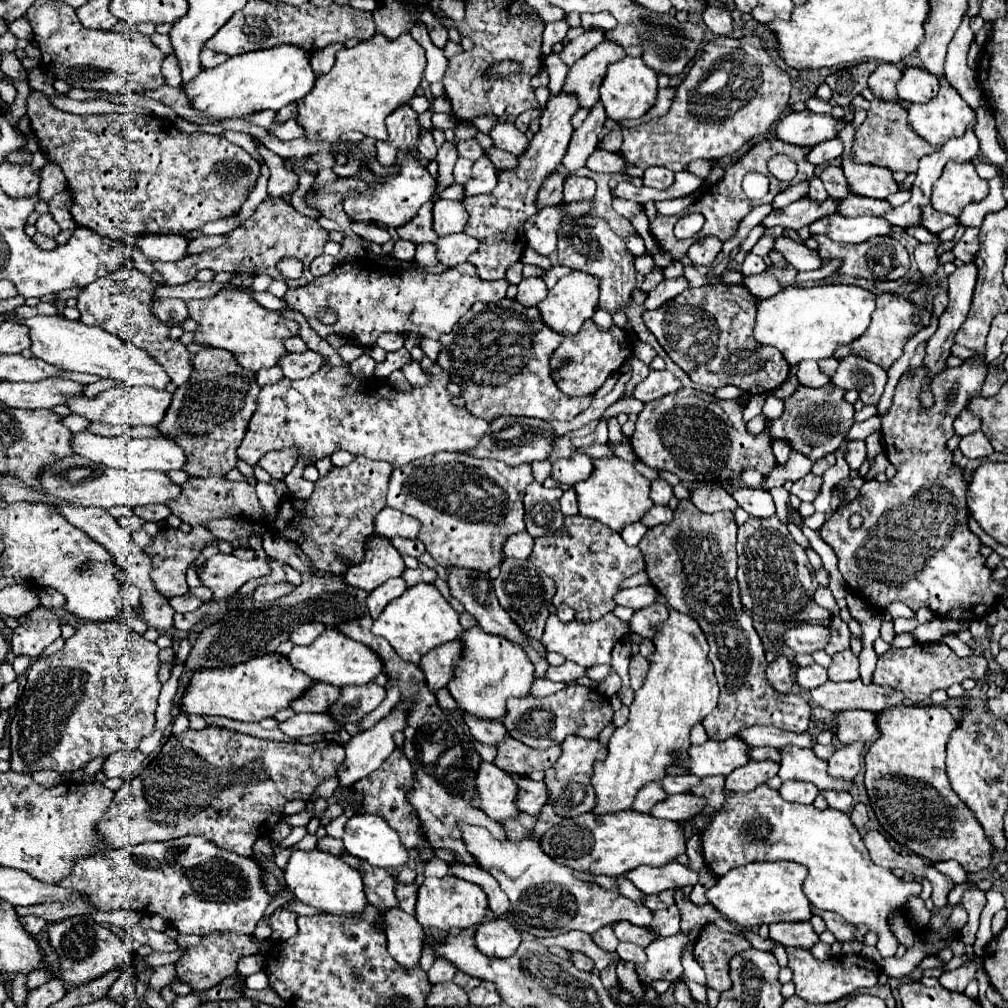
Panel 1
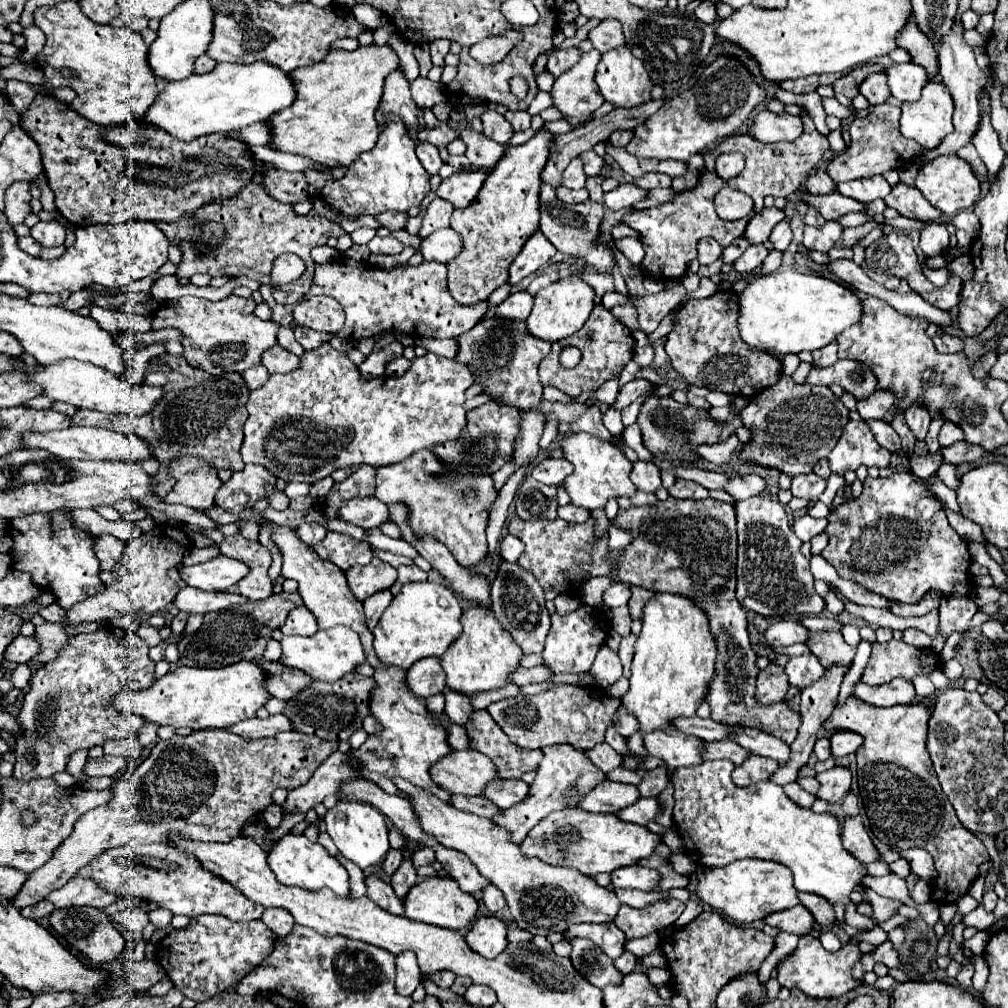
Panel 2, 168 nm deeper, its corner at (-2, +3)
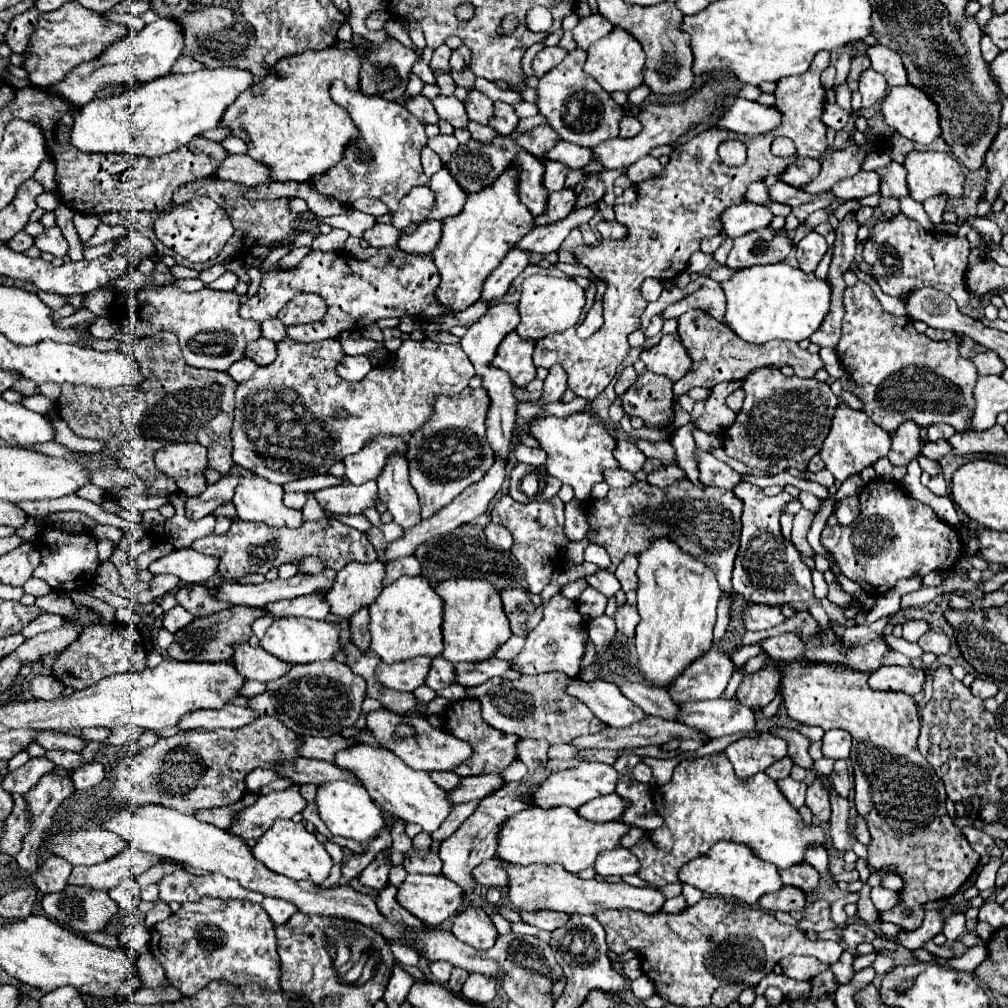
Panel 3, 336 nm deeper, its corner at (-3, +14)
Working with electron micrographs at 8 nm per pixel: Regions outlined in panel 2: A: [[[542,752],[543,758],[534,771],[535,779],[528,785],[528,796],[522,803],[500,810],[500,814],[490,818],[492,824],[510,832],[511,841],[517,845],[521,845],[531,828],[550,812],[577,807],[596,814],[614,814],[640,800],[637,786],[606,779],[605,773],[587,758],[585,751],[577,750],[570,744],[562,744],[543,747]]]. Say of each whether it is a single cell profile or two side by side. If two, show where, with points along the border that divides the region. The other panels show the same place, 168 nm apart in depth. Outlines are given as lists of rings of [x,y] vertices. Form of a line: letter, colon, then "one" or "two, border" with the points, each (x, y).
A: two, border (605, 779), (593, 787), (576, 806)

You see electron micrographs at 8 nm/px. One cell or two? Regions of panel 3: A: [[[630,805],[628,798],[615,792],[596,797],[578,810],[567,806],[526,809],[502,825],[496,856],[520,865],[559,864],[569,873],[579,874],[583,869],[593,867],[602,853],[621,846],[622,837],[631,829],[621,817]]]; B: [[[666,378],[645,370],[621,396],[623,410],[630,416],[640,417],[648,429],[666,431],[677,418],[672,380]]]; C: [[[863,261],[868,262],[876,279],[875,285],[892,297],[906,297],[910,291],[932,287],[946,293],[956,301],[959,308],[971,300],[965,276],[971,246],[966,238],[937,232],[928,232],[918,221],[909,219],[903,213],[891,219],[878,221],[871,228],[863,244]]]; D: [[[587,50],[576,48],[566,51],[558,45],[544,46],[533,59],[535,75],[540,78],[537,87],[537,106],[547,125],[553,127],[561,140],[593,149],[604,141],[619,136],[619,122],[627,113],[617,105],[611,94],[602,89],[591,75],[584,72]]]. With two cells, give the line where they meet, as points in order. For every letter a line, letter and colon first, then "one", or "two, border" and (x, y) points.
A: two, border (577, 810), (588, 820), (598, 822), (614, 819), (620, 820)
B: one
C: one
D: two, border (569, 52), (554, 66), (540, 78)

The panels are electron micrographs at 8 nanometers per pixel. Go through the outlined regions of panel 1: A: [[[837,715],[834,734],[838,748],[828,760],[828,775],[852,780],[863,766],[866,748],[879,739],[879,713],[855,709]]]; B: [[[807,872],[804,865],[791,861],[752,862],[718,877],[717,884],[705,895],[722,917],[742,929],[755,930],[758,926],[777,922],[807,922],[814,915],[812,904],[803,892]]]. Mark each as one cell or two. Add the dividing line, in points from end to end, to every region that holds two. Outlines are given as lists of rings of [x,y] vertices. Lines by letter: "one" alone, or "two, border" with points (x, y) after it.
A: two, border (838, 745), (855, 741), (865, 742), (868, 745)
B: one

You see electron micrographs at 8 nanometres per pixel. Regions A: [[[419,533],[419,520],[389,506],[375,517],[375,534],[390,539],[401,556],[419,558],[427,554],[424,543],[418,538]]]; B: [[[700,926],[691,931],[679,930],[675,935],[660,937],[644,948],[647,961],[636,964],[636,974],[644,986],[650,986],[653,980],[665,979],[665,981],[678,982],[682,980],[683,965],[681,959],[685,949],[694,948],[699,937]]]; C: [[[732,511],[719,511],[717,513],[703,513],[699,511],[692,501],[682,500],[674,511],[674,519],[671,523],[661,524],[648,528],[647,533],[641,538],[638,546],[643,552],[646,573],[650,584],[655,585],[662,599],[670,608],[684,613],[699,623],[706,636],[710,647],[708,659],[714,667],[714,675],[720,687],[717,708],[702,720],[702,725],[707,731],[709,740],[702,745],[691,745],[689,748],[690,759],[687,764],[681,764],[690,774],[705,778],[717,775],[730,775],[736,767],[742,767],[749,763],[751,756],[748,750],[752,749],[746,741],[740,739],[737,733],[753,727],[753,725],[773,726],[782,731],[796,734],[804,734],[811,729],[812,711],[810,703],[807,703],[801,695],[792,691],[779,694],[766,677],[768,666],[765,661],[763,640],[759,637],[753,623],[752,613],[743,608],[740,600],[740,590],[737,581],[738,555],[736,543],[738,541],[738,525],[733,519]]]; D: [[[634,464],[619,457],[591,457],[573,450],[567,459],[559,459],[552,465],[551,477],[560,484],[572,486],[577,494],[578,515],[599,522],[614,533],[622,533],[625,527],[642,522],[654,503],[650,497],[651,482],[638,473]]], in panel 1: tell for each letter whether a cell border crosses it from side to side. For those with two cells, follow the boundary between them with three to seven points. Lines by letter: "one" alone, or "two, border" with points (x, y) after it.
A: two, border (417, 538), (394, 536), (390, 540)
B: one
C: two, border (736, 736), (728, 736), (722, 740), (709, 740)
D: two, border (594, 459), (593, 469), (590, 474), (583, 480), (578, 480), (571, 485)

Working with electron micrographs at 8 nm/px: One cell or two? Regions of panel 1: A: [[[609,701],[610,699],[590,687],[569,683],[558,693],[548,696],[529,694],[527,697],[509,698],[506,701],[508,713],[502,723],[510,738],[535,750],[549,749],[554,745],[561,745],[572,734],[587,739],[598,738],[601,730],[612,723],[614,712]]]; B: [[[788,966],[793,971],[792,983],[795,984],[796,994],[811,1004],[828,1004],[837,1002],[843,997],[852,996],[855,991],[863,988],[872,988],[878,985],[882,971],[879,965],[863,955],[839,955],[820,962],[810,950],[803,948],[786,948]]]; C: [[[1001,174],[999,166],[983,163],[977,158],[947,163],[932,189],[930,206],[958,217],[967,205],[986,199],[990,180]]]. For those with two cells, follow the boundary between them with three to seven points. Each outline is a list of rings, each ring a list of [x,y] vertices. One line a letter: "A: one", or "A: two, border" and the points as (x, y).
A: one
B: one
C: two, border (972, 161), (976, 172), (989, 180)

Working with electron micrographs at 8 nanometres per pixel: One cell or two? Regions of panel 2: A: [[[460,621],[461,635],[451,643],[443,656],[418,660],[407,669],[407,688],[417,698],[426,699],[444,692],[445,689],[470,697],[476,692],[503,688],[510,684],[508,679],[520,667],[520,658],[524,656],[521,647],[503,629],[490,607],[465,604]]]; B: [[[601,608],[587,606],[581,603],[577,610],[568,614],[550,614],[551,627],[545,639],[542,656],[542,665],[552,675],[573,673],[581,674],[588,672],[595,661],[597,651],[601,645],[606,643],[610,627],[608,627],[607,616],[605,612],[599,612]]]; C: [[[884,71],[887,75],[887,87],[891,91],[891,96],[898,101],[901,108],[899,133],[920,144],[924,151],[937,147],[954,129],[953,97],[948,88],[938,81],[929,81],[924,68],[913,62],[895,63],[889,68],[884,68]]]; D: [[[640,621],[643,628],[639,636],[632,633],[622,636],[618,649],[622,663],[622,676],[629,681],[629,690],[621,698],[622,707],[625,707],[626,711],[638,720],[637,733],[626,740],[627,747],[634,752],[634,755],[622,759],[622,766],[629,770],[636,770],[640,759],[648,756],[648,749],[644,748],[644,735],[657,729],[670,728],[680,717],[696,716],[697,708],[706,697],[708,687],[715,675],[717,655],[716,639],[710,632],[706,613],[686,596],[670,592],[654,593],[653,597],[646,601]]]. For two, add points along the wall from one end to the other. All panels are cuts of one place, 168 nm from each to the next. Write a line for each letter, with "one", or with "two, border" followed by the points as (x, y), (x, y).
A: two, border (440, 657), (439, 662), (444, 671), (446, 688)
B: one
C: two, border (928, 80), (922, 87), (918, 99), (899, 104)
D: two, border (637, 636), (633, 644), (629, 678)

